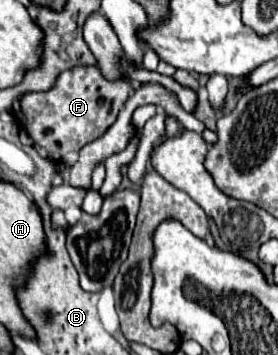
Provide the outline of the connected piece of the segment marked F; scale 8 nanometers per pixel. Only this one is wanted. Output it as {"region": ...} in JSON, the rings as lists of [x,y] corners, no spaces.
{"region":[[[97,64],[73,66],[73,70],[61,72],[53,90],[23,94],[21,102],[17,102],[17,120],[33,144],[43,148],[49,158],[75,164],[79,150],[99,138],[117,120],[131,92],[131,80],[125,74],[119,80],[107,80]]]}

